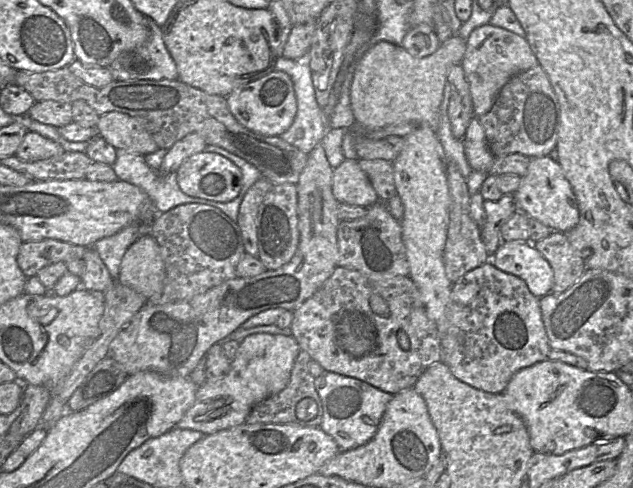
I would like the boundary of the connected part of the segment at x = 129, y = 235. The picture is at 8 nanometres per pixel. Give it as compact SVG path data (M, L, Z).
M136 222L112 236L101 238L92 245L114 280L118 277L126 250L139 236L145 233L148 233L148 225L140 225L139 222Z

